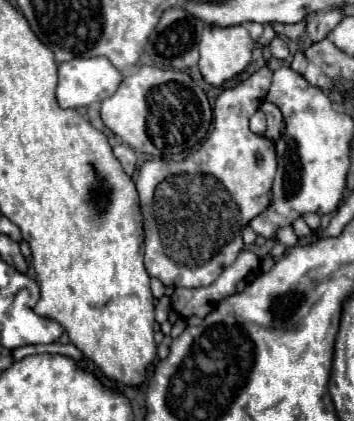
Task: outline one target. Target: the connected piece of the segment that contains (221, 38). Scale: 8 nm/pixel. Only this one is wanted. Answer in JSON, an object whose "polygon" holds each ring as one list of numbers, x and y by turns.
{"polygon":[[243,26,205,28,201,36,201,58,199,58,199,70,203,74,203,80,207,84,221,86,225,80,231,80,233,76,245,70,245,66,251,62,251,52,253,52,253,40]]}

